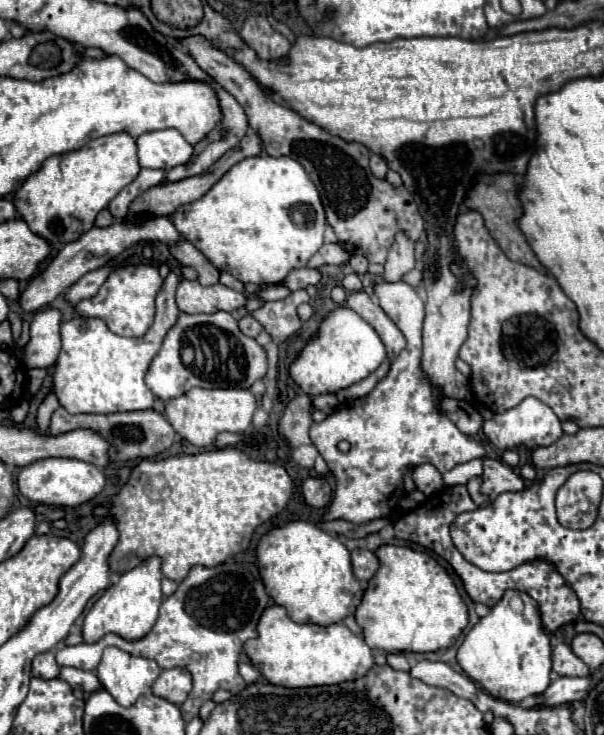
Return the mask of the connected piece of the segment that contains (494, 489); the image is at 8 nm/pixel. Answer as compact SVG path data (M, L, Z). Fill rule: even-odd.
M483 458L483 476L481 478L483 478L481 492L489 500L495 500L503 492L519 492L519 490L525 490L523 478L515 472L515 468L503 464L501 460Z

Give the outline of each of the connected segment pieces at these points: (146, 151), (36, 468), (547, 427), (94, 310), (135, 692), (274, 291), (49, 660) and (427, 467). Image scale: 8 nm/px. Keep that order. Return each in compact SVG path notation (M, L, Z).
M175 128L141 134L137 148L141 168L169 170L187 164L193 156L193 146Z
M45 458L37 460L29 466L23 466L17 476L19 492L31 502L57 506L57 508L75 508L93 500L105 488L105 474L93 464L81 460L61 460L61 458Z
M525 398L517 408L511 408L511 410L501 412L501 414L493 414L493 418L485 420L483 432L501 450L513 450L519 446L527 446L527 448L549 446L555 440L559 440L563 434L561 422L555 416L555 412L537 398Z
M151 264L121 266L111 272L109 280L101 286L101 292L89 300L81 300L75 310L81 316L97 316L105 320L111 332L119 336L145 336L155 318L155 296L163 286L163 278Z
M113 646L103 652L97 666L97 678L121 706L133 706L139 696L151 692L159 672L155 660L133 656Z
M269 286L269 288L265 288L263 292L261 292L261 298L263 300L283 300L283 298L287 298L291 294L291 290L287 288L287 286Z
M43 652L43 654L37 654L33 658L33 676L45 678L45 680L59 676L59 666L55 662L53 652Z
M421 464L413 470L413 482L417 486L417 490L421 490L425 496L433 496L435 492L439 492L443 488L443 480L437 468L433 468L431 464Z

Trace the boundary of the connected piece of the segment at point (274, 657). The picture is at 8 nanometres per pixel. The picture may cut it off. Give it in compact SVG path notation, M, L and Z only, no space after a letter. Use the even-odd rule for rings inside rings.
M283 606L265 608L259 620L259 636L245 644L253 666L271 682L285 688L331 686L363 678L373 666L373 650L361 636L355 636L343 622L331 626L295 624Z

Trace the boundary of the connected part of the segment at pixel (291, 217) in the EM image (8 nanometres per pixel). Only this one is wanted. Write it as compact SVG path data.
M263 154L237 162L201 200L181 206L173 216L173 224L211 260L219 272L229 272L243 284L251 282L255 286L263 286L279 284L291 270L307 266L309 258L323 246L327 216L315 184L297 160Z

